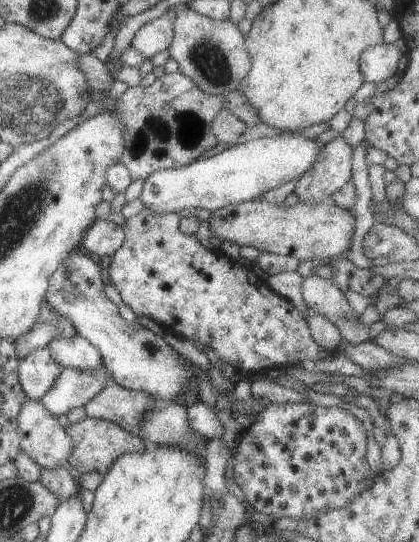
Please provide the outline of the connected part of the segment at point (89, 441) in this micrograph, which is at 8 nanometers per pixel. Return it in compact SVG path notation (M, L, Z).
M89 416L67 426L66 432L73 439L73 449L66 461L76 476L83 473L91 473L91 471L99 471L99 473L105 475L110 465L120 455L124 453L142 452L147 449L148 444L141 437L129 433L126 429L123 429L123 427L112 421Z

